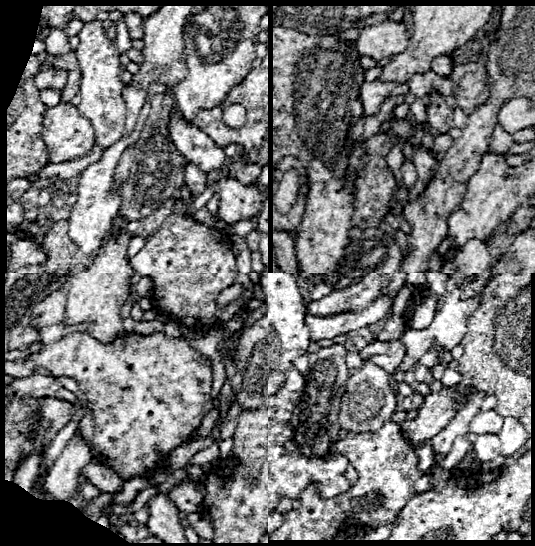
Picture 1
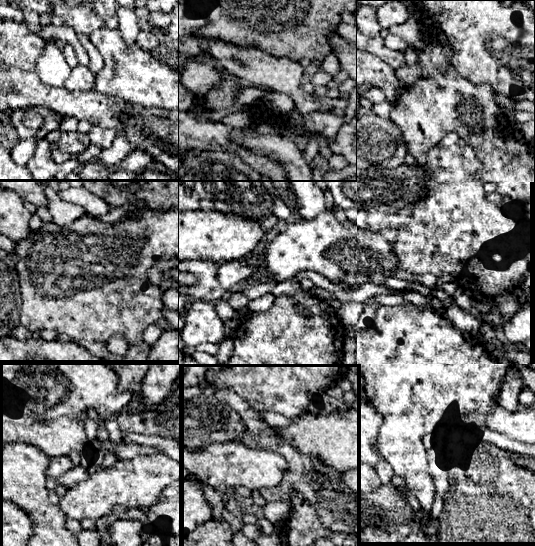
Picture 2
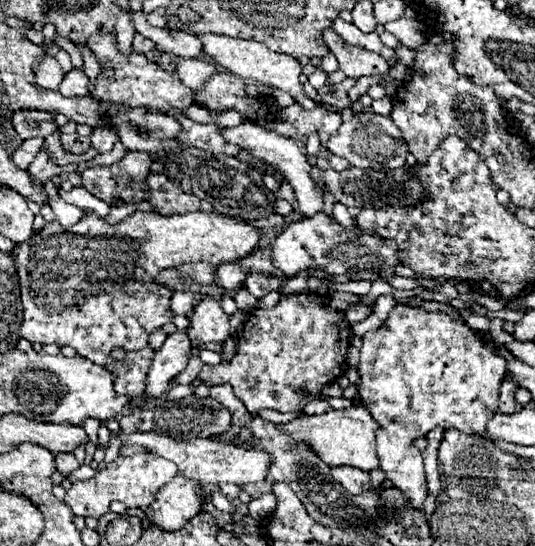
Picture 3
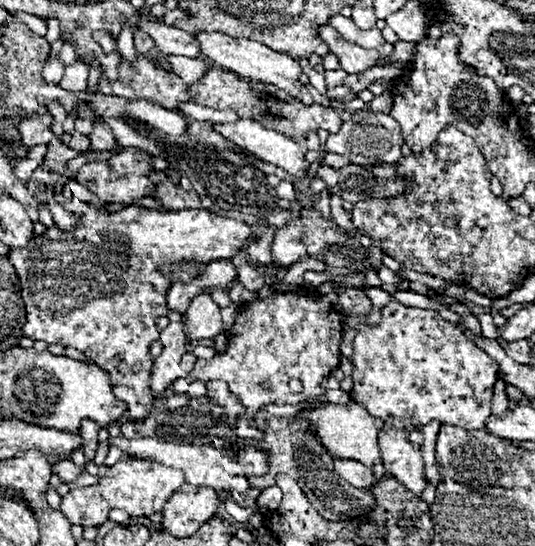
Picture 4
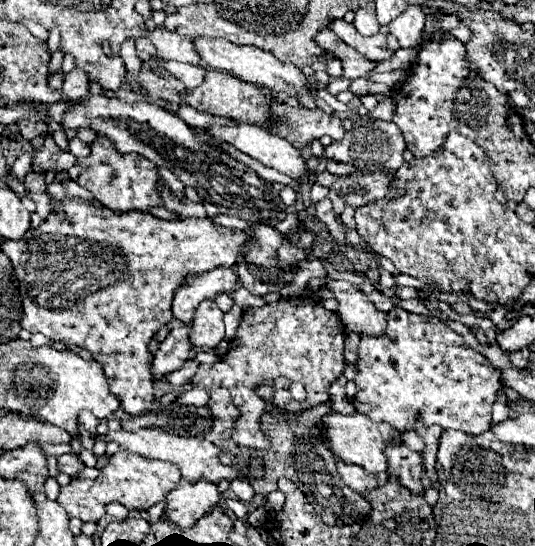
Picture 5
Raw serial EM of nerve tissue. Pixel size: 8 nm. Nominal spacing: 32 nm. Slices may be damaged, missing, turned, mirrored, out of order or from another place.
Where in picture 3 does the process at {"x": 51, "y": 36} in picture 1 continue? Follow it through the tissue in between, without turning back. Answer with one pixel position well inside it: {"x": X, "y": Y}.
{"x": 90, "y": 539}

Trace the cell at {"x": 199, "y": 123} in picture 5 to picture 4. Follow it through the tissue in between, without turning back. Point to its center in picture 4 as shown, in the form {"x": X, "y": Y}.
{"x": 191, "y": 109}

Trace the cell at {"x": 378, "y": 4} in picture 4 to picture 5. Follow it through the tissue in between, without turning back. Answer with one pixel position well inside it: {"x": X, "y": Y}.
{"x": 389, "y": 7}

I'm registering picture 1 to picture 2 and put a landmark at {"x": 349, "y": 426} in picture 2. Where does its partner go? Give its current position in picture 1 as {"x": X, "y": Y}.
{"x": 108, "y": 310}

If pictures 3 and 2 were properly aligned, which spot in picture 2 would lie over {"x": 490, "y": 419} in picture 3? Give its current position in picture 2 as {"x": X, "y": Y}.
{"x": 492, "y": 417}

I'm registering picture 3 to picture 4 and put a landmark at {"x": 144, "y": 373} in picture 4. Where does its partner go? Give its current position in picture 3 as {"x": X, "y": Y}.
{"x": 144, "y": 369}

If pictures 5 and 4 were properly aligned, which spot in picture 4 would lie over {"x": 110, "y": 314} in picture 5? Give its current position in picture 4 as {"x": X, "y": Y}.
{"x": 113, "y": 320}

